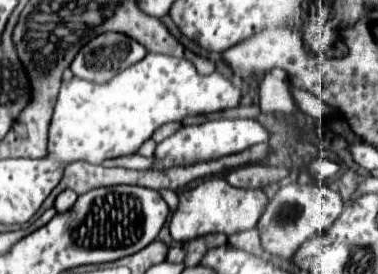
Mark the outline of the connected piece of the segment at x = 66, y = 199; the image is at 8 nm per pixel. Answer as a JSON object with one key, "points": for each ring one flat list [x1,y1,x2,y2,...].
{"points":[[67,189,67,191,63,191,63,193,57,195,57,199,55,199,55,209,57,209,59,213,69,211,69,207,75,203,75,199,77,199,77,193]]}

